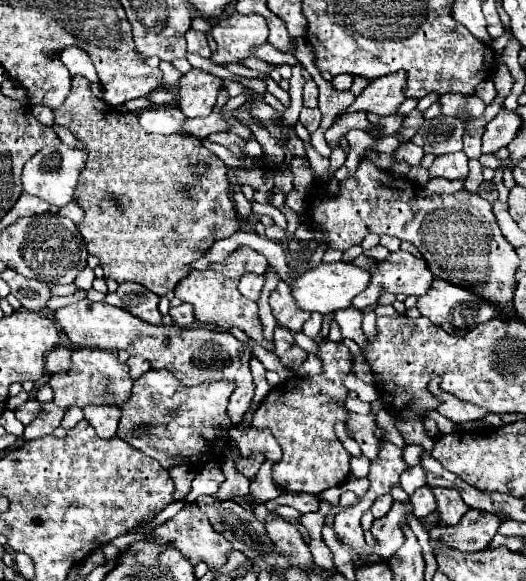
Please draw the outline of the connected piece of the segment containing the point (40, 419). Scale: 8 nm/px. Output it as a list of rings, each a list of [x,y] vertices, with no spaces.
[[[54,402],[42,404],[40,414],[36,416],[36,420],[26,426],[24,440],[32,440],[32,438],[38,438],[38,436],[52,434],[52,430],[56,426],[60,426],[60,422],[62,422],[62,418],[64,418],[66,412],[68,412],[68,408],[58,408]]]

